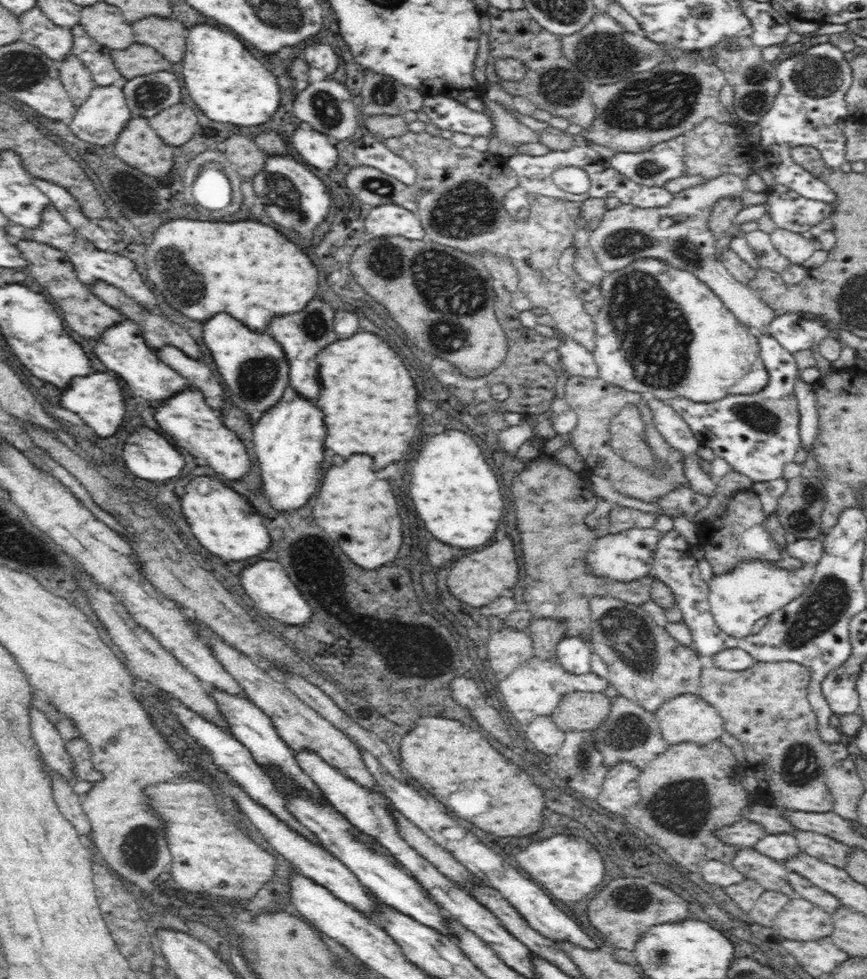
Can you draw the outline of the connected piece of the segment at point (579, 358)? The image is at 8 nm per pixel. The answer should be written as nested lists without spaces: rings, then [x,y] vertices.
[[[568,338],[556,350],[560,354],[559,362],[566,376],[599,377],[599,366],[596,364],[593,354],[581,344]]]

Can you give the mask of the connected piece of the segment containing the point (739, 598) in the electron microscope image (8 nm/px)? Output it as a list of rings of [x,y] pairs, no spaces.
[[[750,558],[748,562],[738,562],[730,572],[715,574],[708,584],[709,604],[716,625],[734,638],[750,635],[755,622],[799,598],[812,583],[814,572],[815,564],[804,564],[792,571],[776,567],[770,561]]]

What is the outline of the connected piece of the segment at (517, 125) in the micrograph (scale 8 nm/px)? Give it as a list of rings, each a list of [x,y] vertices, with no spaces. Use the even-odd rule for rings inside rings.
[[[484,97],[483,103],[488,107],[489,118],[494,125],[494,134],[490,134],[488,153],[507,158],[514,155],[515,147],[523,144],[538,143],[540,136],[527,128],[514,116],[514,110],[504,108],[502,104]]]

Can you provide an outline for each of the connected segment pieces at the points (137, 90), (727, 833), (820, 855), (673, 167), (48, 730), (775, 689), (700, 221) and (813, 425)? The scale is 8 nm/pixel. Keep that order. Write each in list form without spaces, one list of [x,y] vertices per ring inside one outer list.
[[[169,70],[138,75],[123,86],[132,116],[148,119],[180,102],[180,90],[176,74]]]
[[[740,819],[723,825],[713,832],[722,842],[738,847],[754,847],[766,832],[763,826],[751,820]]]
[[[796,831],[795,837],[801,851],[838,868],[846,866],[851,850],[848,845],[825,834],[810,831]]]
[[[673,139],[644,152],[615,152],[608,161],[638,185],[664,187],[666,182],[687,175],[684,151],[682,144]]]
[[[36,707],[30,708],[31,736],[33,736],[41,758],[52,770],[55,770],[72,786],[77,781],[72,771],[72,760],[66,751],[66,741],[58,733],[56,726],[51,724],[46,715]]]
[[[783,661],[783,662],[766,662],[762,664],[755,664],[753,667],[742,671],[730,671],[724,670],[717,667],[713,667],[710,664],[704,666],[702,674],[699,679],[699,695],[706,701],[709,702],[724,721],[723,727],[726,732],[732,734],[735,738],[742,743],[746,755],[745,768],[750,768],[755,772],[755,778],[758,782],[758,794],[757,797],[762,797],[766,800],[767,804],[772,807],[794,809],[804,812],[815,812],[825,813],[833,810],[834,799],[828,790],[824,774],[827,770],[830,770],[831,766],[844,758],[849,757],[848,750],[845,747],[845,742],[828,743],[820,738],[818,720],[814,714],[813,708],[811,707],[810,701],[807,696],[807,687],[810,680],[810,670],[805,666],[802,666],[796,662]]]
[[[724,174],[707,180],[705,184],[674,193],[674,200],[668,206],[640,208],[621,203],[616,208],[606,209],[598,226],[594,230],[587,230],[589,246],[600,270],[605,274],[611,273],[646,258],[666,261],[668,265],[688,271],[706,283],[746,326],[754,327],[760,333],[770,334],[769,324],[776,317],[775,312],[747,282],[737,280],[723,261],[716,257],[716,241],[719,236],[714,235],[714,231],[710,231],[708,227],[711,206],[726,197],[740,197],[744,187],[745,180],[740,176]]]
[[[797,373],[795,385],[795,396],[799,410],[799,435],[801,446],[810,450],[819,429],[819,416],[816,402],[815,386],[811,386]]]

